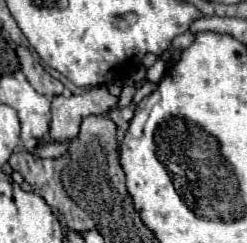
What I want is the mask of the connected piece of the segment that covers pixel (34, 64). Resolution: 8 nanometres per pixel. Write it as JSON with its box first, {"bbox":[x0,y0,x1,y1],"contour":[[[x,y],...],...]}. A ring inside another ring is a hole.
{"bbox":[16,47,64,97],"contour":[[[18,47],[16,49],[18,53],[18,59],[20,59],[20,67],[22,67],[22,73],[26,75],[26,79],[30,81],[30,85],[42,93],[42,95],[48,95],[48,97],[54,97],[54,95],[60,95],[64,91],[64,85],[54,79],[34,57],[32,53],[26,49],[26,47]]]}

